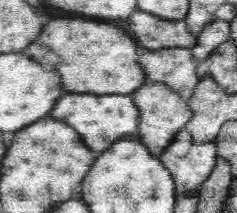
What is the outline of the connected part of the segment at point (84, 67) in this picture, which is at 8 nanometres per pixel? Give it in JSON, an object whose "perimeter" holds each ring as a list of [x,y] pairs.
{"perimeter":[[[58,18],[58,20],[52,20],[50,24],[46,24],[42,34],[32,44],[28,44],[23,53],[28,52],[30,56],[34,56],[38,60],[38,44],[44,46],[44,48],[56,50],[64,58],[56,66],[64,74],[64,88],[70,90],[70,92],[94,92],[94,94],[102,94],[102,92],[134,92],[147,83],[146,70],[138,62],[136,40],[120,26],[112,26],[112,24],[96,22],[96,20],[84,20],[84,18]]]}

